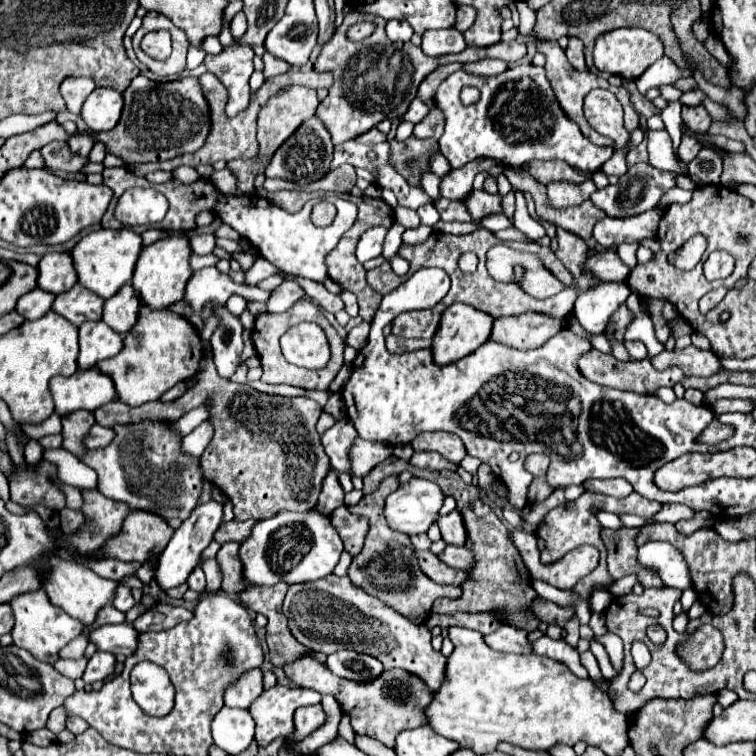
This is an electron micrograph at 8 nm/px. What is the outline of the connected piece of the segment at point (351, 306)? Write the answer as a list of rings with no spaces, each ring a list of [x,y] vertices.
[[[341,291],[339,297],[341,297],[343,303],[345,303],[345,311],[347,311],[351,317],[357,317],[357,311],[359,311],[359,307],[357,307],[357,297],[355,297],[351,291]]]

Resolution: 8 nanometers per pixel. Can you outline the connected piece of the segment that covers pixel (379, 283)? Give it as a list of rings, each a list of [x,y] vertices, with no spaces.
[[[389,259],[381,265],[381,267],[375,267],[371,271],[367,271],[367,283],[377,291],[377,293],[389,293],[393,291],[395,287],[399,287],[403,283],[405,277],[399,277],[393,273],[391,269],[391,263]]]

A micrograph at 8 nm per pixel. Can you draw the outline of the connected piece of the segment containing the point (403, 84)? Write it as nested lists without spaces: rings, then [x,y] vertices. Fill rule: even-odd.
[[[351,13],[343,19],[333,39],[323,47],[319,59],[315,61],[315,69],[331,69],[335,83],[329,89],[329,95],[319,103],[317,117],[327,125],[327,131],[331,133],[333,145],[341,145],[345,141],[357,139],[361,133],[367,133],[371,127],[375,127],[383,119],[397,119],[407,109],[409,103],[417,95],[419,83],[435,71],[439,65],[459,61],[463,63],[463,57],[469,61],[479,61],[485,57],[491,59],[503,59],[507,63],[519,61],[521,55],[521,43],[517,41],[499,41],[495,45],[489,45],[487,49],[475,49],[469,47],[459,55],[443,55],[443,57],[429,57],[423,53],[421,47],[415,47],[413,43],[395,43],[385,35],[385,21],[377,15],[363,15],[363,13]],[[369,21],[375,25],[373,35],[369,35],[363,41],[351,41],[347,39],[347,29],[353,23]],[[515,45],[519,45],[519,53],[515,59]]]

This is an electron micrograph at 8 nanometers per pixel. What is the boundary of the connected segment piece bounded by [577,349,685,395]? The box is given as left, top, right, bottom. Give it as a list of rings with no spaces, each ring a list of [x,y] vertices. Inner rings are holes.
[[[597,349],[583,353],[579,357],[577,365],[579,365],[579,371],[583,371],[583,375],[587,379],[591,379],[593,383],[615,387],[615,389],[627,389],[627,391],[635,391],[635,393],[643,393],[643,395],[653,395],[663,385],[673,387],[677,381],[681,381],[685,377],[685,373],[675,365],[665,371],[655,371],[649,357],[645,357],[641,361],[619,361],[611,353],[601,353]]]

